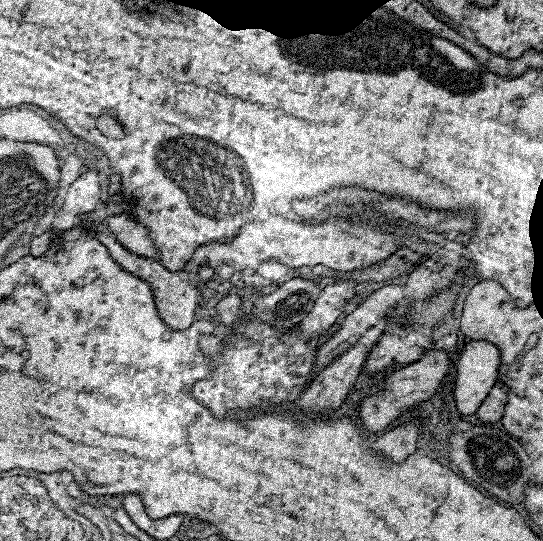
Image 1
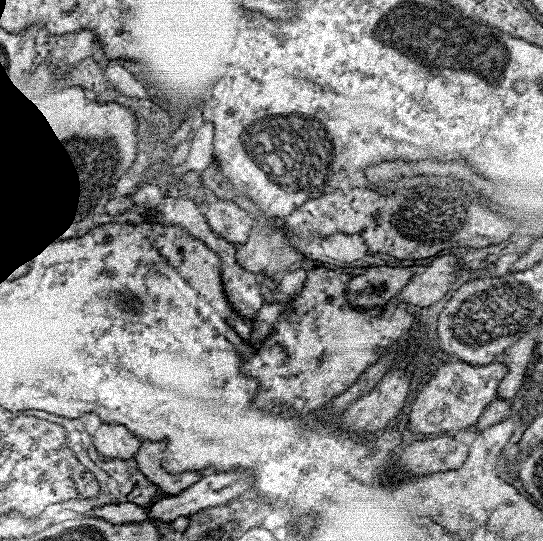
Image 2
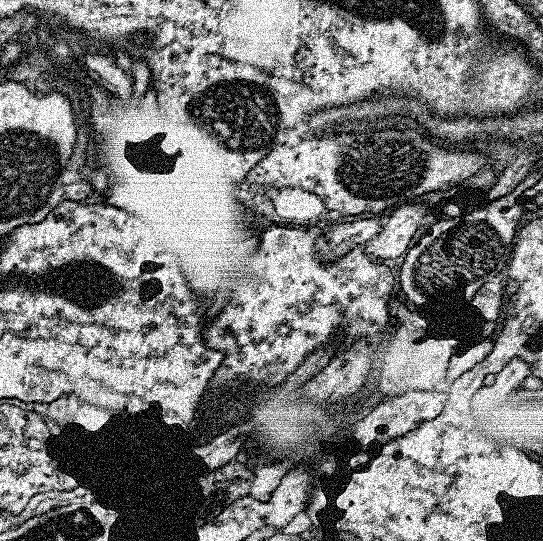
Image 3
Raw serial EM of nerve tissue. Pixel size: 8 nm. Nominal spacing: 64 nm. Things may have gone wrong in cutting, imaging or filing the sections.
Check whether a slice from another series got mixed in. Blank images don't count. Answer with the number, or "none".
none

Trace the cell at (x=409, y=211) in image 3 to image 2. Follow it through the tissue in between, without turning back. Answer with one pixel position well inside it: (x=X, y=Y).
(x=431, y=286)

